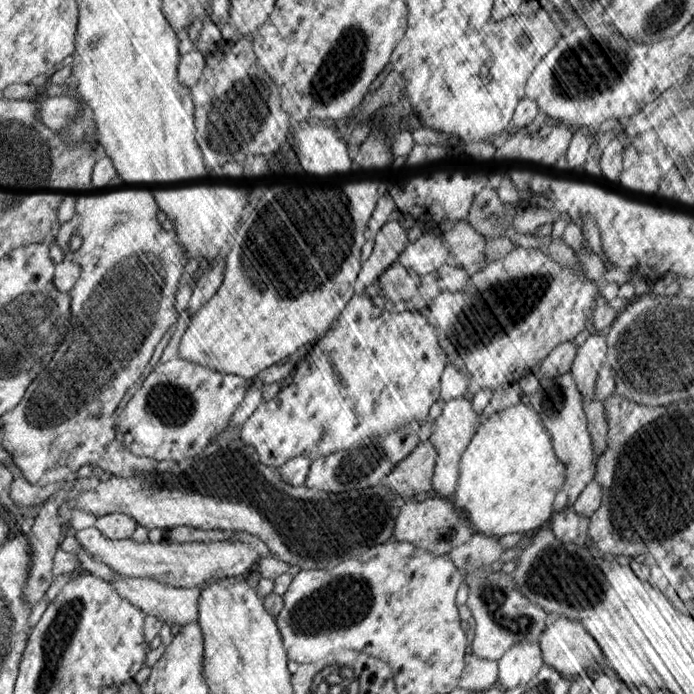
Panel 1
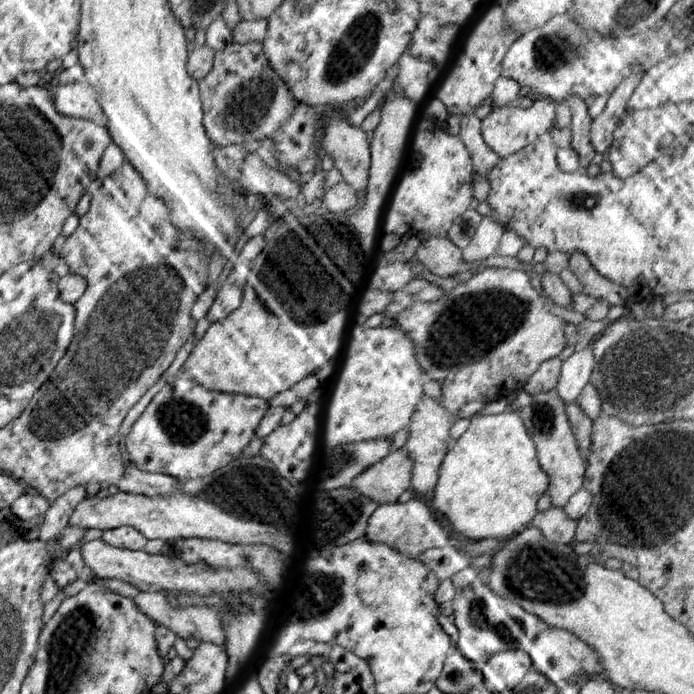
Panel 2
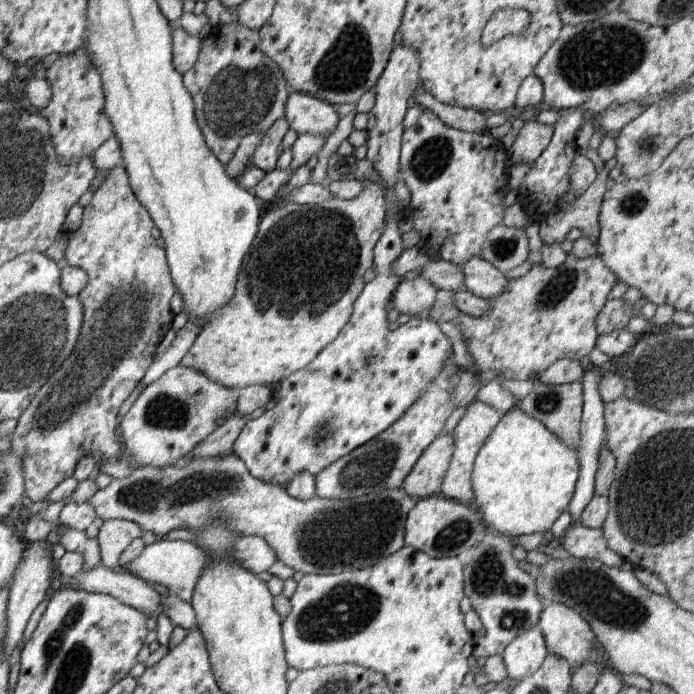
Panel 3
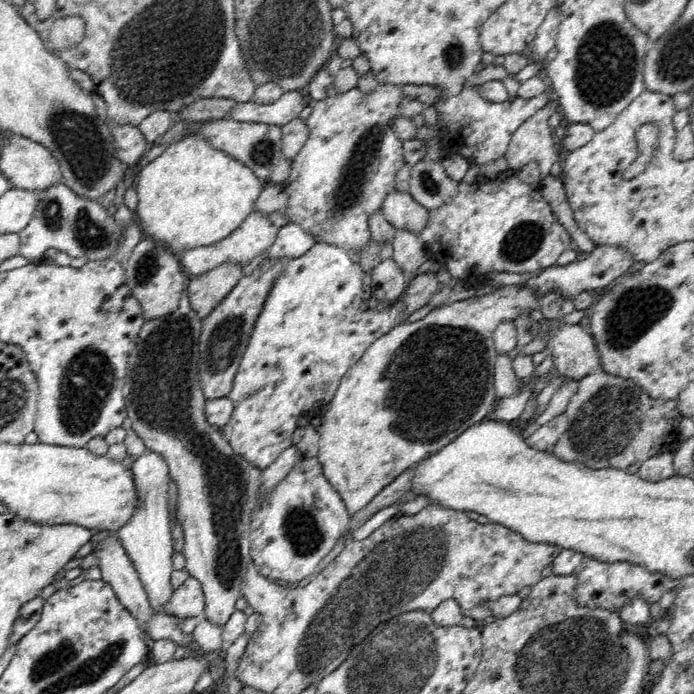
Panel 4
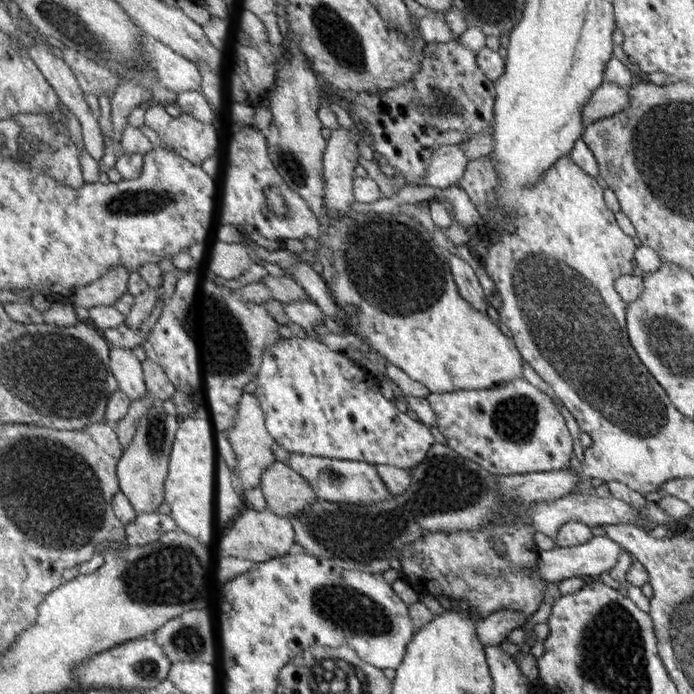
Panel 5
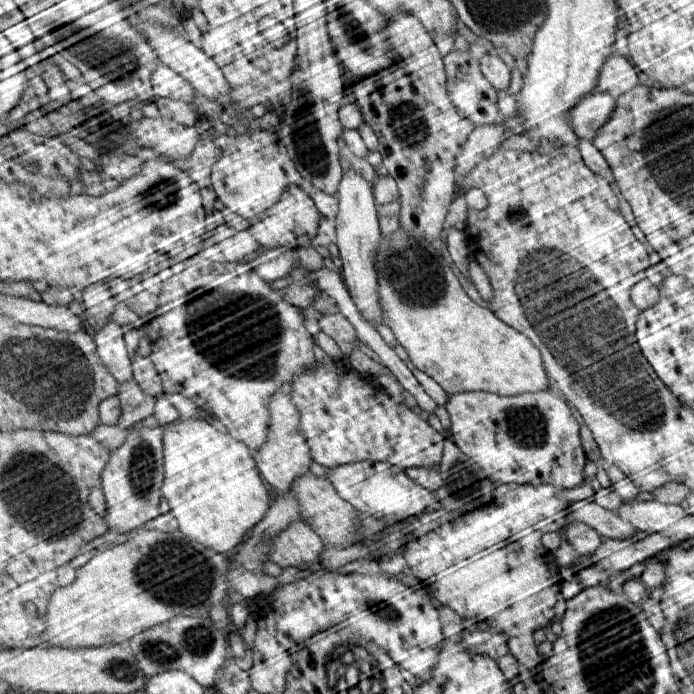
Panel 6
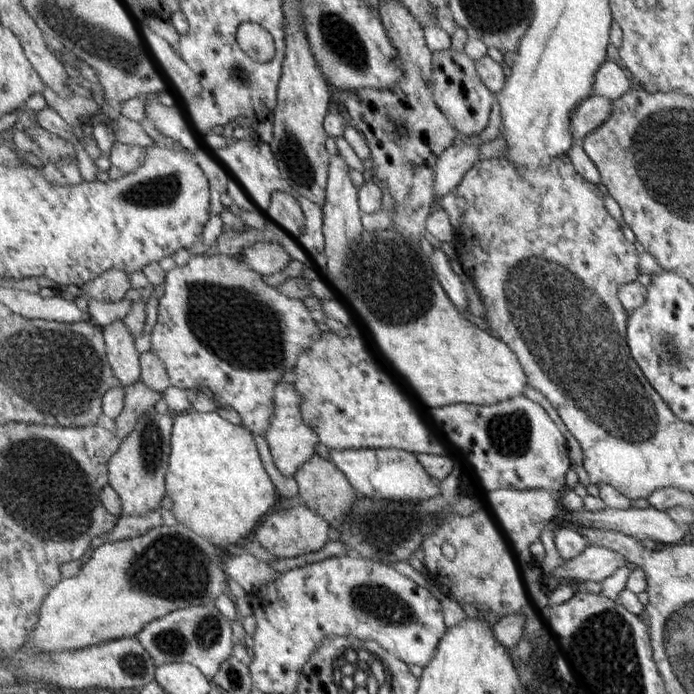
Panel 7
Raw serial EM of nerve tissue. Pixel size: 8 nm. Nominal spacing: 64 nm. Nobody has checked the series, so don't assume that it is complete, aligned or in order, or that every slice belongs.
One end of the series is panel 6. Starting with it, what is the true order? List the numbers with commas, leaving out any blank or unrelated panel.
6, 7, 5, 2, 1, 4, 3

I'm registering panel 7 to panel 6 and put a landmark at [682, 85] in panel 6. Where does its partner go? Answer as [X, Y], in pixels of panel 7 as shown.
[674, 91]

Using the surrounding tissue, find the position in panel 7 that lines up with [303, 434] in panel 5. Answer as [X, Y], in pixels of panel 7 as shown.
[333, 422]

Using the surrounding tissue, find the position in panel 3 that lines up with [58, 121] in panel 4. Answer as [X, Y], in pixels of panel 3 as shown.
[606, 606]

